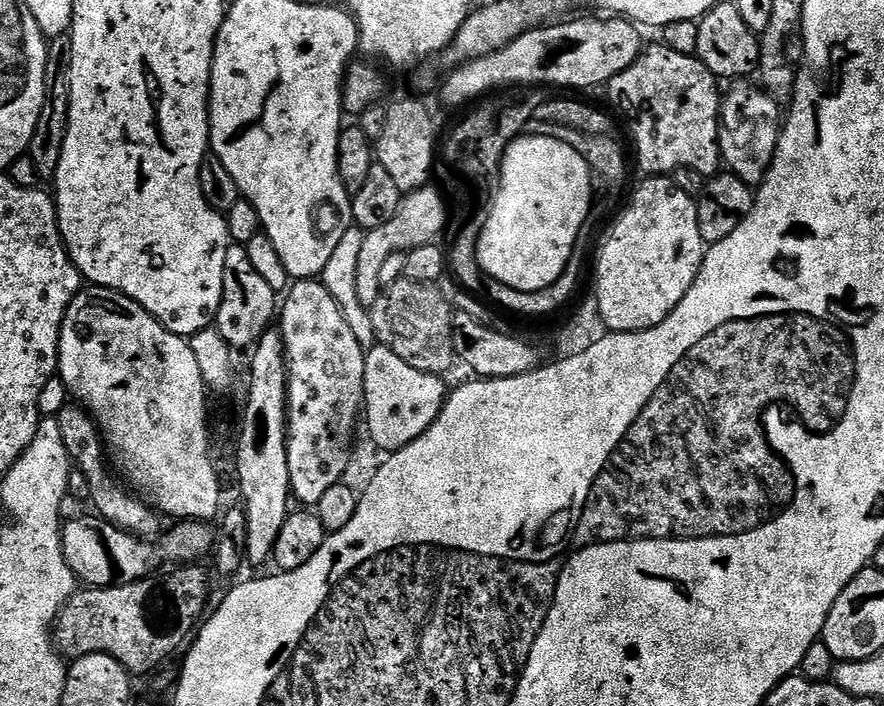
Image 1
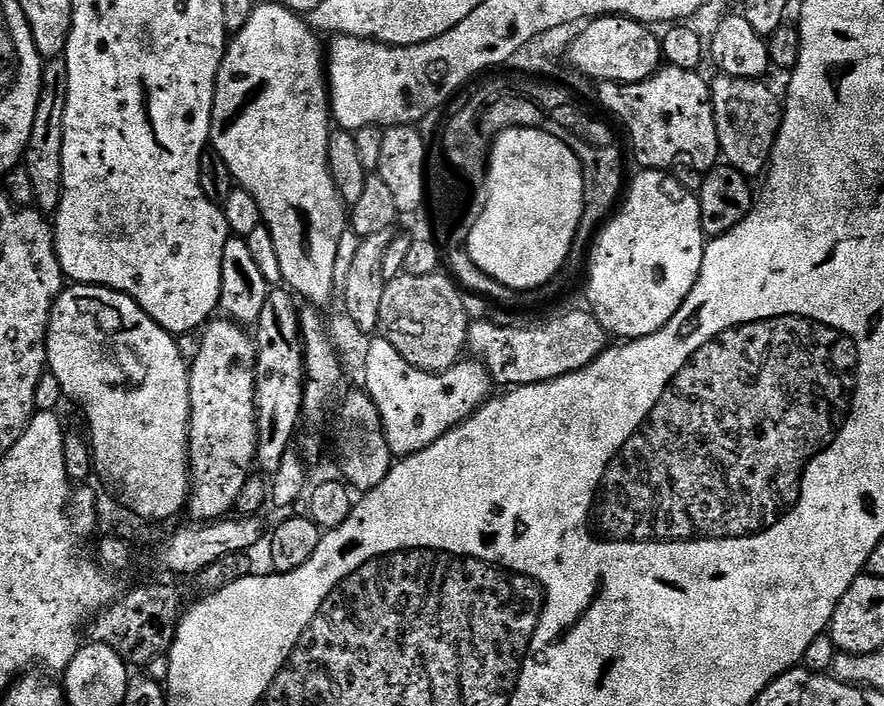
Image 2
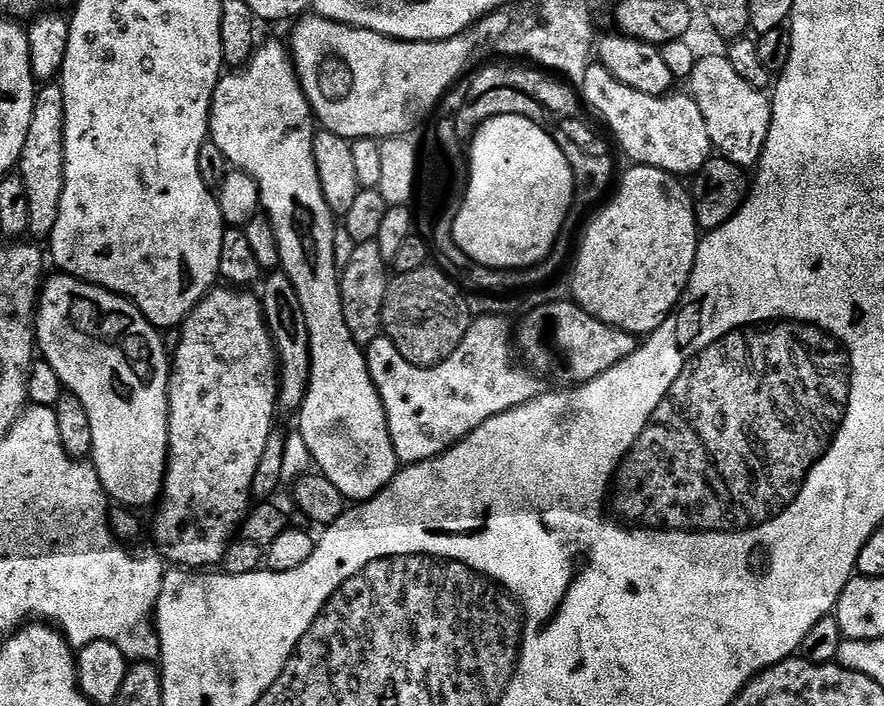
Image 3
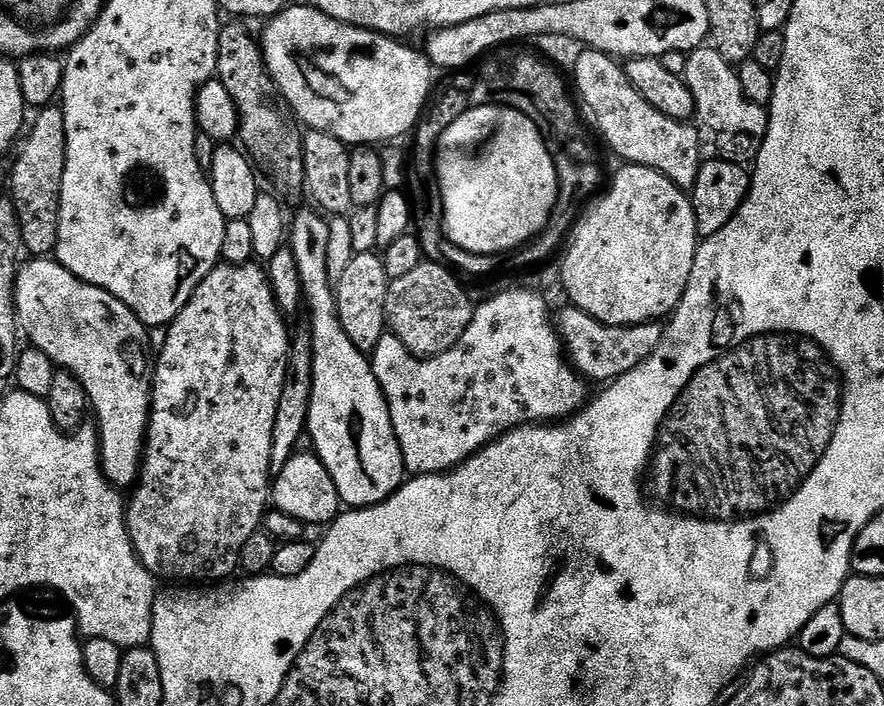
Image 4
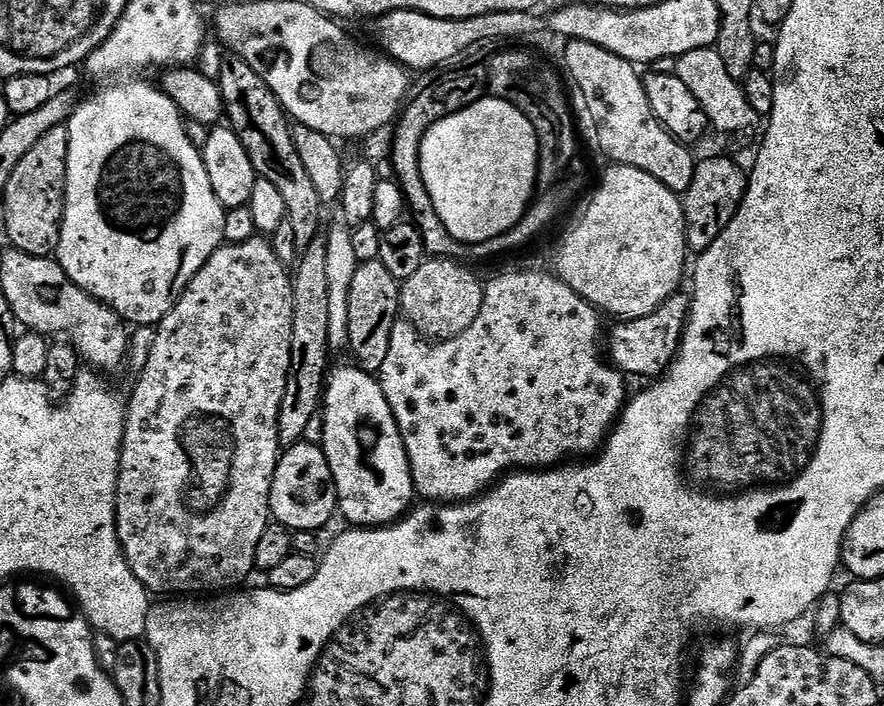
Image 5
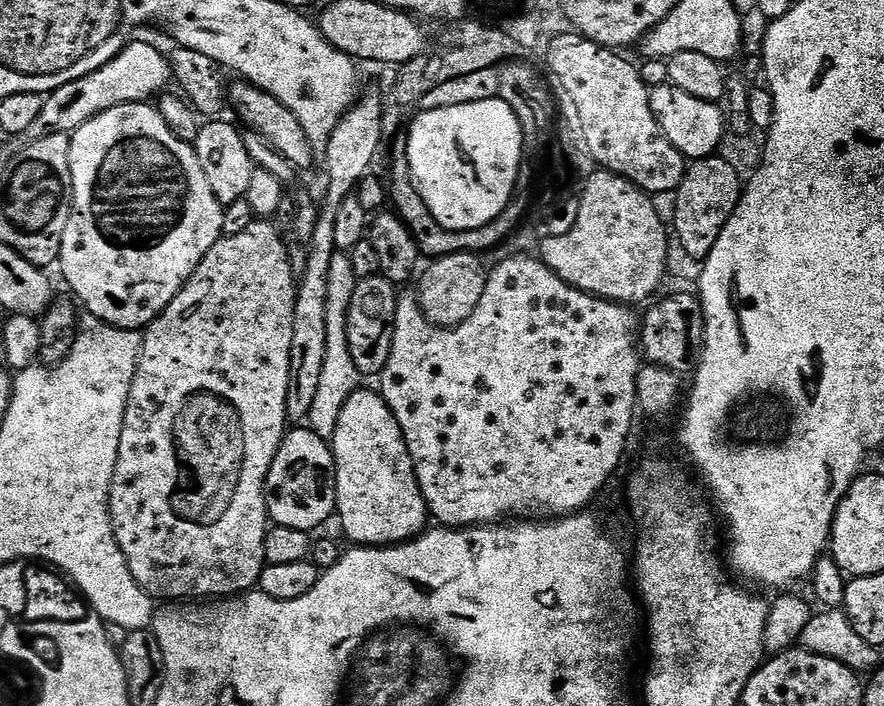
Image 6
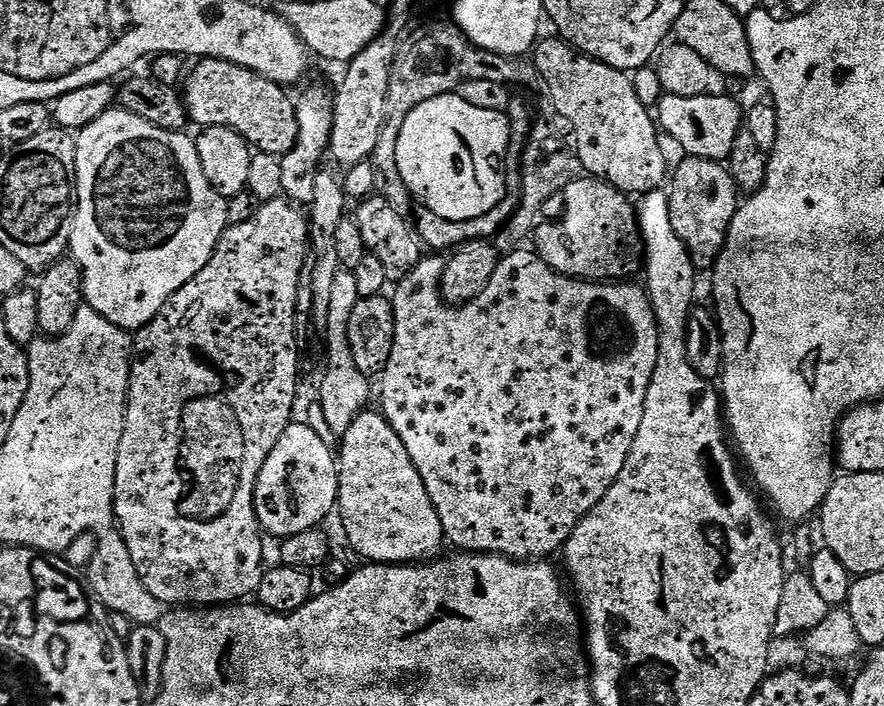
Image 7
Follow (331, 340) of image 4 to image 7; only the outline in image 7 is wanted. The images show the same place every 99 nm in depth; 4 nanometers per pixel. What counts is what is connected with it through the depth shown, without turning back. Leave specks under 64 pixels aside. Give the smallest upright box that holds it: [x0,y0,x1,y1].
[338,410,445,564]

